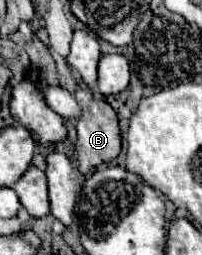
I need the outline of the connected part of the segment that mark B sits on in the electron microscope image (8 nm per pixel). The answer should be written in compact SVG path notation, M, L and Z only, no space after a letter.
M78 89L76 91L78 105L82 107L82 115L78 119L78 141L76 141L76 159L80 173L88 175L94 167L112 161L120 153L120 129L118 129L118 117L116 111L106 101L94 101L92 93Z

